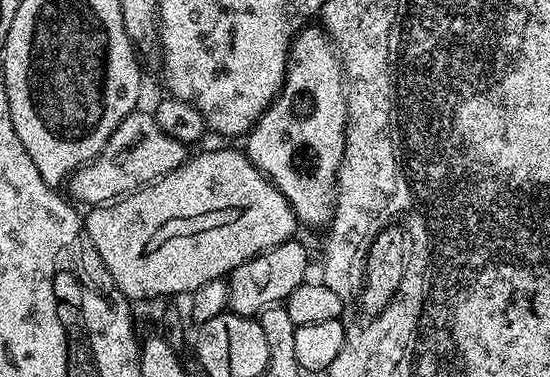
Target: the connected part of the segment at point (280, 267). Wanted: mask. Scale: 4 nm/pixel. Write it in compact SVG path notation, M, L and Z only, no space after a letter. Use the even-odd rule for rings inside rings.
M299 239L286 241L241 263L241 267L237 267L229 274L226 280L227 309L242 317L258 318L270 305L286 302L287 296L307 280L306 247Z

